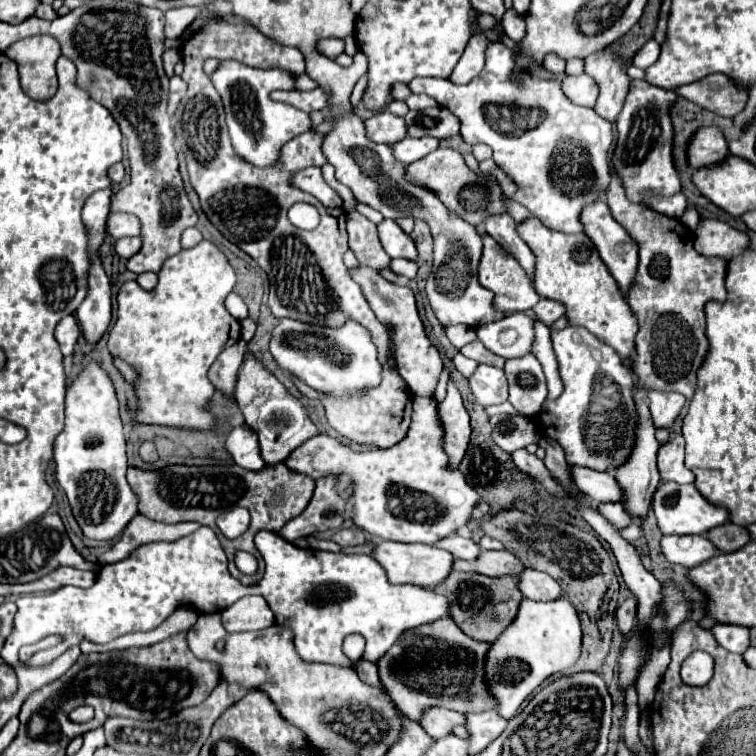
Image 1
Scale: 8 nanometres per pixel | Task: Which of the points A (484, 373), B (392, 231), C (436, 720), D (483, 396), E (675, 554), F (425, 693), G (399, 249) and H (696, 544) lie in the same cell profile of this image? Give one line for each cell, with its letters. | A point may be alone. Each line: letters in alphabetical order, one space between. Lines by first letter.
A D
B G
C
E H
F

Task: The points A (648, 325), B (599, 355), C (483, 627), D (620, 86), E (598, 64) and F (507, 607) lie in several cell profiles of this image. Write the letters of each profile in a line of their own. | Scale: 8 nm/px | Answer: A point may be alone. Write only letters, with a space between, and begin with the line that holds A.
A
B
C F
D E

